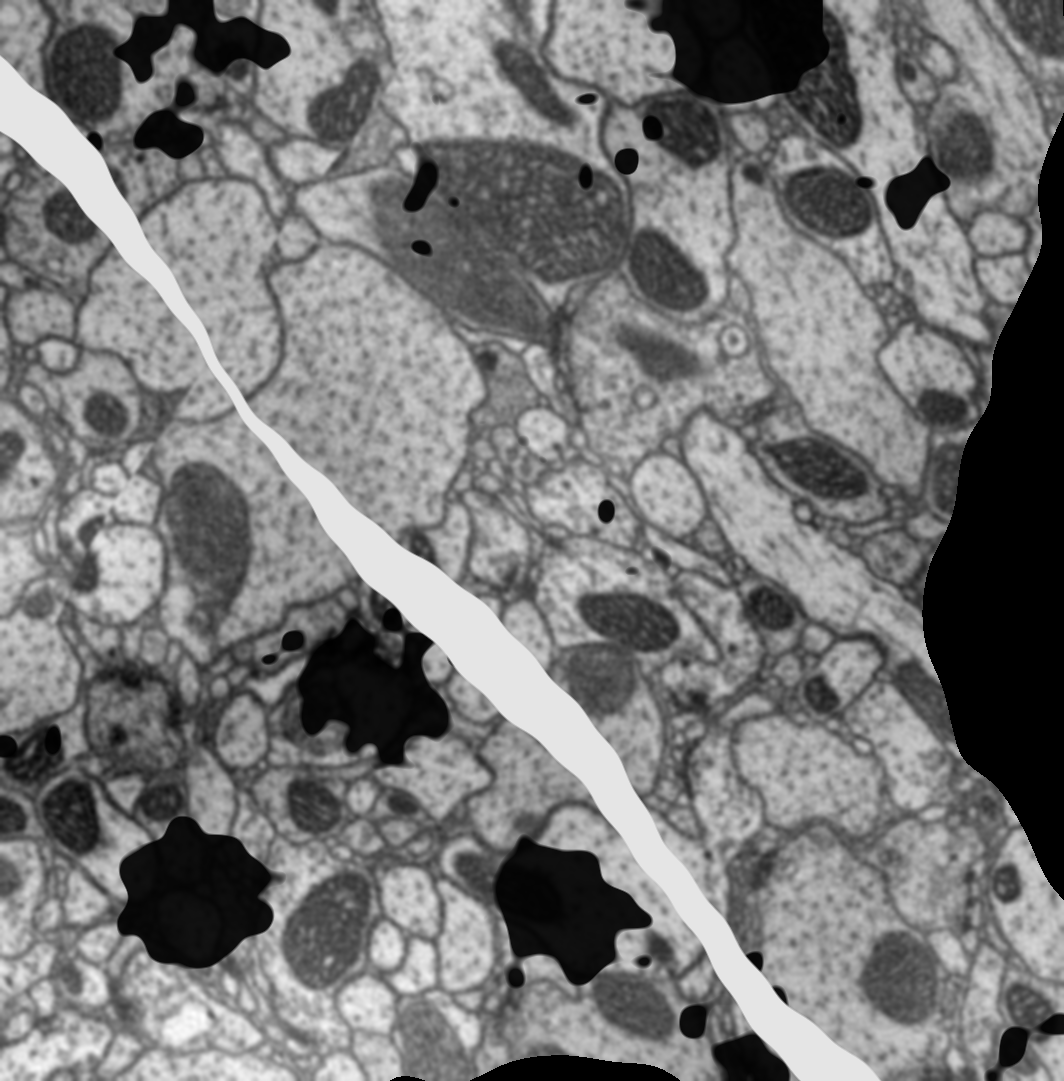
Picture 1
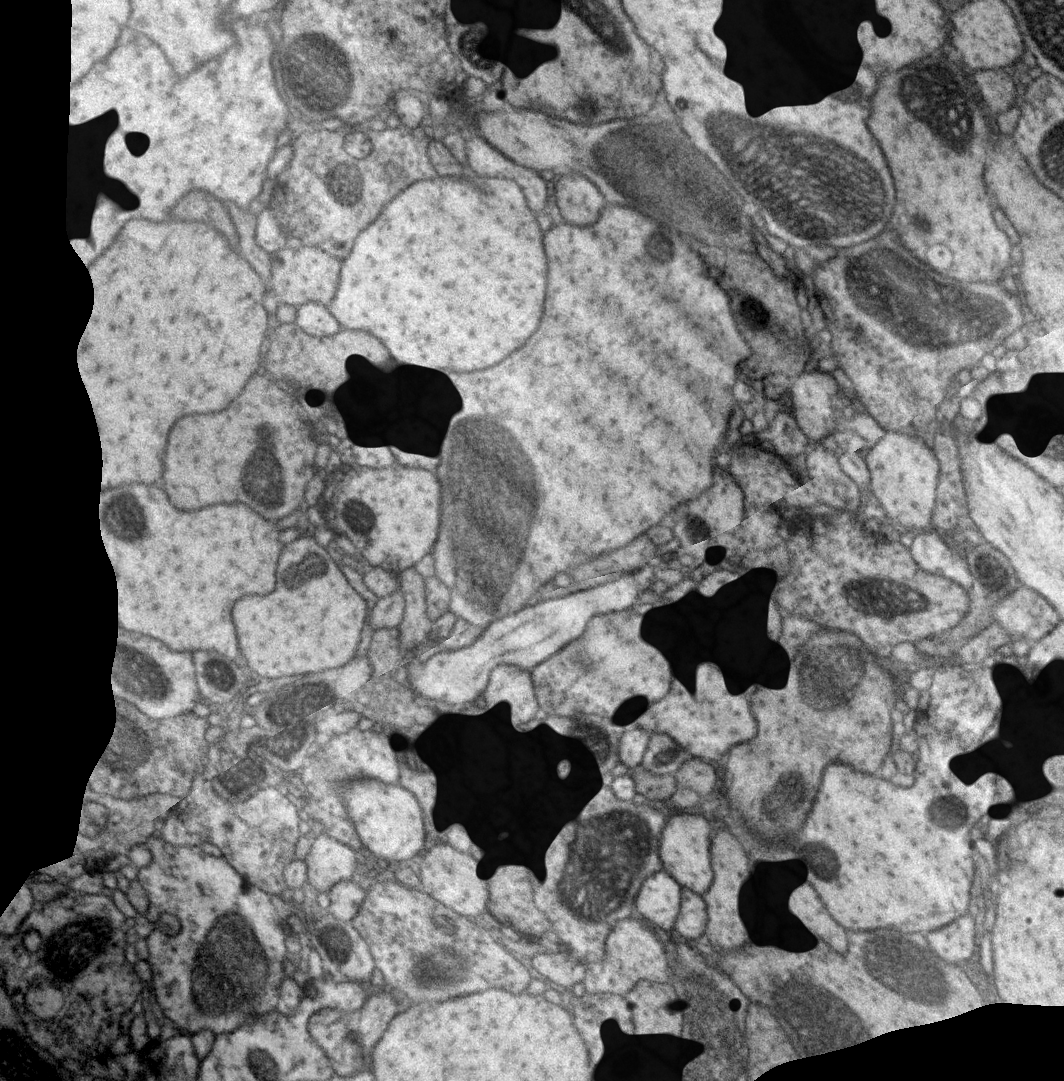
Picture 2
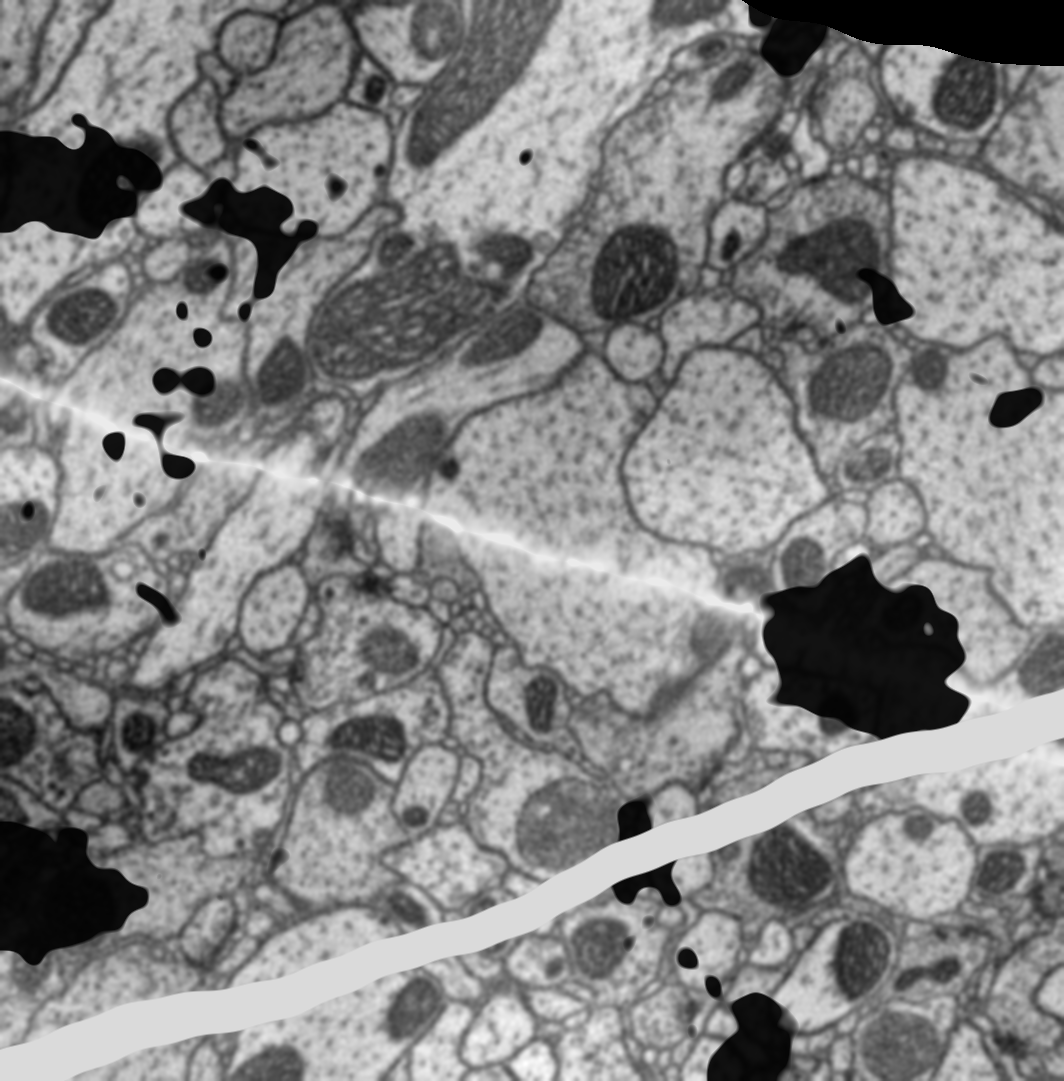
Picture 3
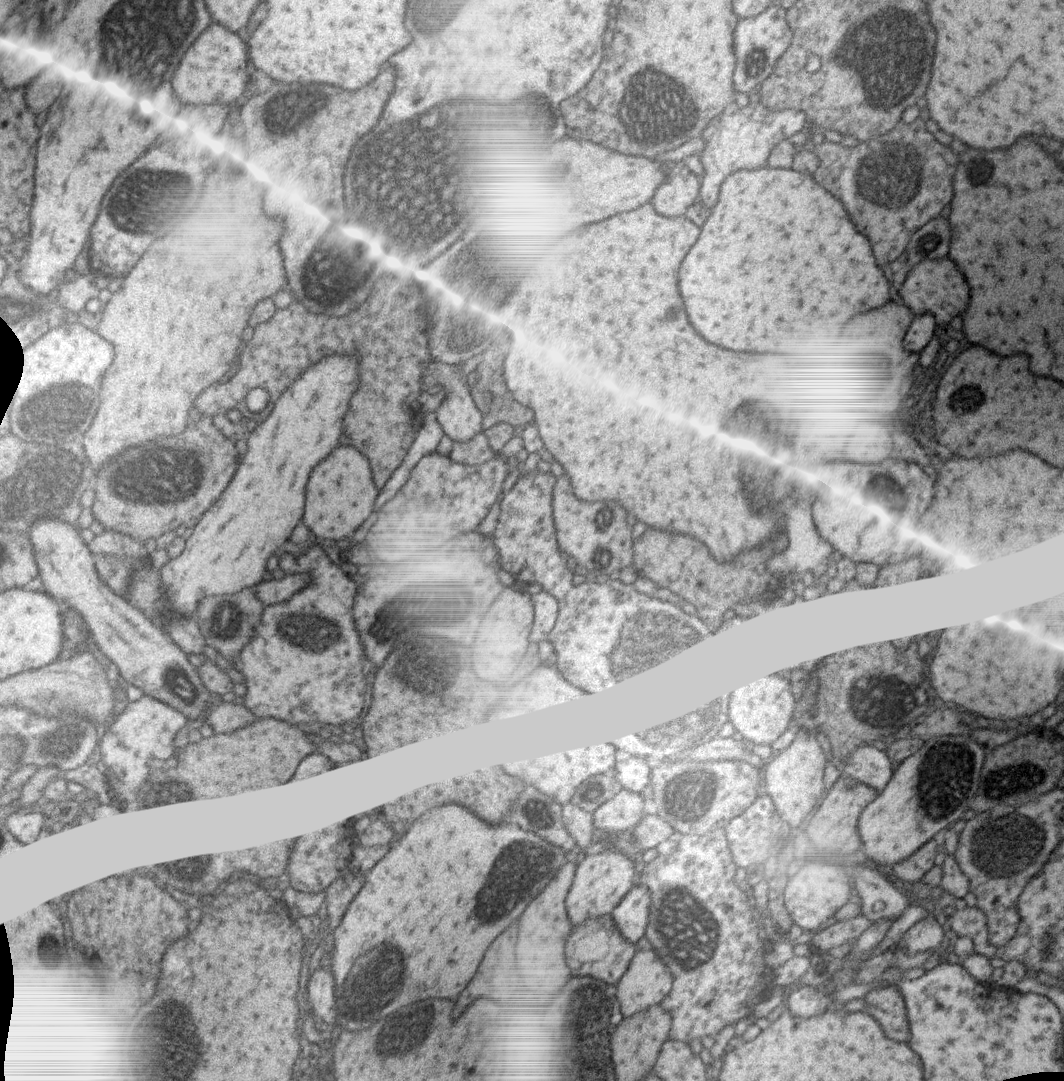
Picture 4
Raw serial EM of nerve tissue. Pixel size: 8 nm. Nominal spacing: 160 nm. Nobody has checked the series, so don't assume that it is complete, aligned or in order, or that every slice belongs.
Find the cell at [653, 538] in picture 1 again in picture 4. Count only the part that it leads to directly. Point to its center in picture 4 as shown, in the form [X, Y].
[271, 592]

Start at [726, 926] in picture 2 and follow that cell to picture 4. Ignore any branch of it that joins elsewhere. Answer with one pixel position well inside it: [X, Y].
[542, 930]

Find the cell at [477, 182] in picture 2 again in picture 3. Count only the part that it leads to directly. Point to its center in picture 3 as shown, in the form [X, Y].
[718, 465]

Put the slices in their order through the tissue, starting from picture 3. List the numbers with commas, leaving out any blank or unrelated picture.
3, 4, 1, 2

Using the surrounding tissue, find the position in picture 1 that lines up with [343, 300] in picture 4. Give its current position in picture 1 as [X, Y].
[658, 297]

